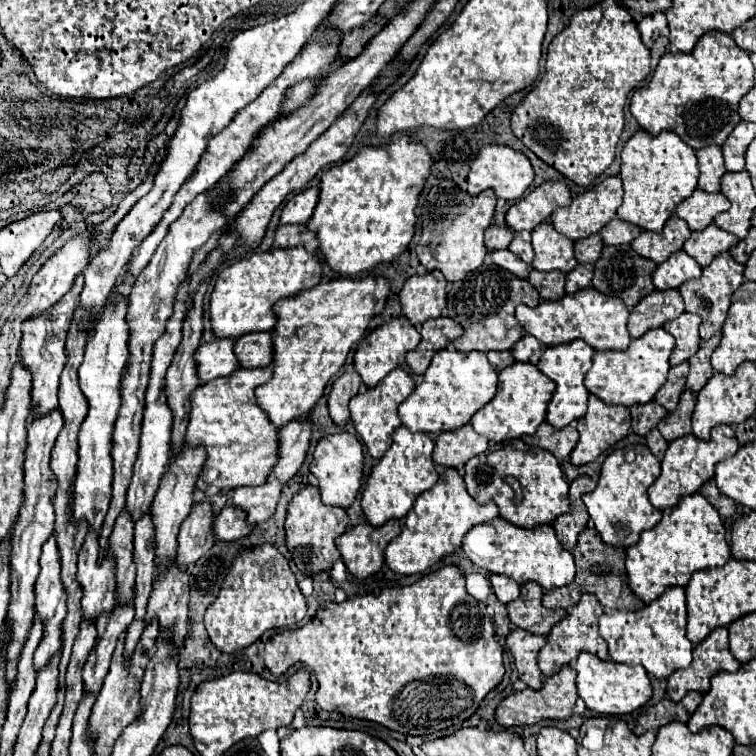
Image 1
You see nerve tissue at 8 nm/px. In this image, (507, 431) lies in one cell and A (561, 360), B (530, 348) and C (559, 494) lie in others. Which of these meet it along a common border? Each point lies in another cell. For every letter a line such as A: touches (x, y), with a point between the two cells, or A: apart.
A: touches (553, 390)
B: touches (526, 361)
C: touches (509, 440)

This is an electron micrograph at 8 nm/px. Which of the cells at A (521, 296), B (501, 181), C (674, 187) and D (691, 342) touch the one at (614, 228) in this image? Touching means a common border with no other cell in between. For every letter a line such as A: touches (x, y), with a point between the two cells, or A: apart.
A: apart
B: apart
C: touches (630, 222)
D: apart

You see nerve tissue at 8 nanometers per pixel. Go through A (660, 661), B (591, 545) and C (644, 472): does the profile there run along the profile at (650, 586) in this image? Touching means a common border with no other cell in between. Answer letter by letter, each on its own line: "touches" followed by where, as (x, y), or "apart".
A: touches (664, 591)
B: touches (627, 580)
C: touches (645, 529)

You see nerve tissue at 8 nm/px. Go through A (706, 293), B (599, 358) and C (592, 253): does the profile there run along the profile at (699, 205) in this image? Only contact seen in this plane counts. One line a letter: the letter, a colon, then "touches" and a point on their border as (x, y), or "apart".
A: apart
B: apart
C: apart

